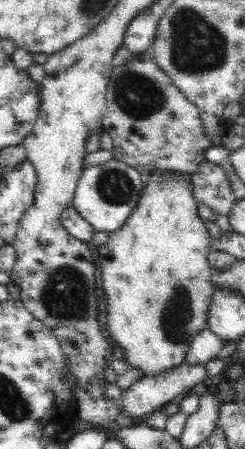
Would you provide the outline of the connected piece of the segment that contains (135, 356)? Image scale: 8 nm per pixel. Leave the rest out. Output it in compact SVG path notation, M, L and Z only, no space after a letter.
M151 171L145 176L146 188L145 194L142 196L138 207L130 214L129 220L118 231L109 234L108 241L97 248L97 259L102 270L102 290L106 296L106 334L112 340L112 346L116 344L124 356L124 362L128 368L136 368L140 370L142 377L144 376L160 376L164 372L172 372L174 368L185 362L186 352L190 349L192 340L207 327L207 314L209 306L213 300L213 287L210 284L210 266L208 255L210 249L210 234L198 214L198 205L193 198L193 190L190 189L190 175L177 174L170 171L170 178L163 184L159 180L159 172Z

